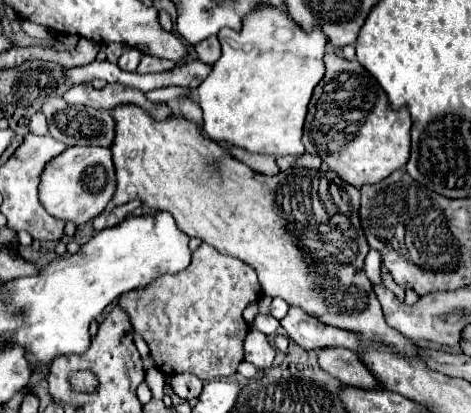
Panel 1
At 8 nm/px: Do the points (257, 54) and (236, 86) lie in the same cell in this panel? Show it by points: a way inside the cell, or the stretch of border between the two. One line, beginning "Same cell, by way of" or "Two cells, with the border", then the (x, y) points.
Same cell, by way of (246, 69)

